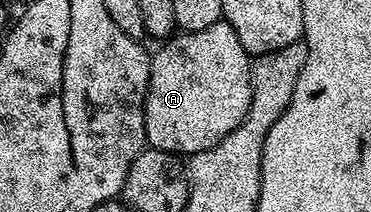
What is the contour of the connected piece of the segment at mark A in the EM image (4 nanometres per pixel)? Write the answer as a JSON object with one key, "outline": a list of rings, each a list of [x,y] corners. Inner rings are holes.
{"outline":[[[226,19],[205,27],[205,31],[180,32],[164,40],[151,59],[147,98],[143,100],[143,118],[147,145],[176,155],[200,153],[225,139],[245,119],[251,106],[252,58],[241,47],[237,31]]]}

